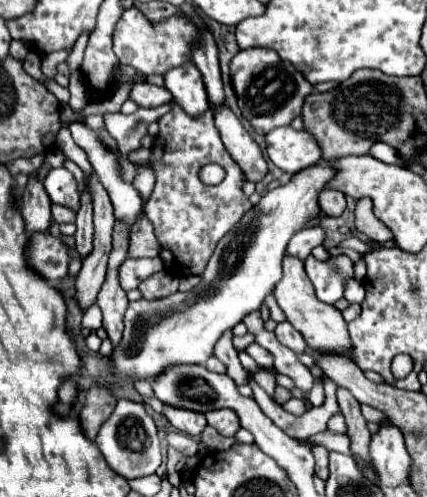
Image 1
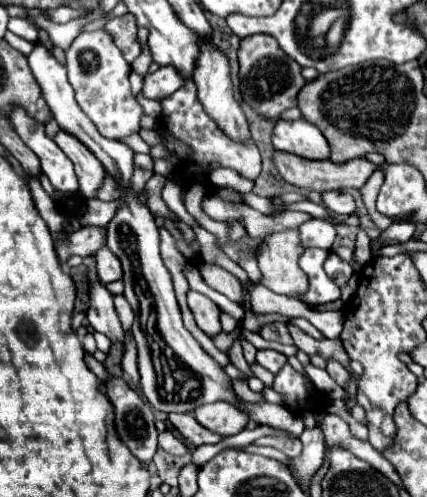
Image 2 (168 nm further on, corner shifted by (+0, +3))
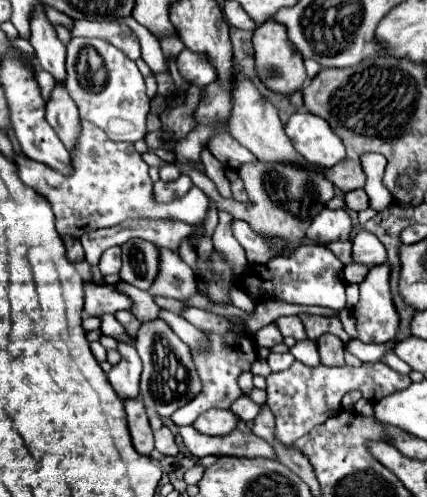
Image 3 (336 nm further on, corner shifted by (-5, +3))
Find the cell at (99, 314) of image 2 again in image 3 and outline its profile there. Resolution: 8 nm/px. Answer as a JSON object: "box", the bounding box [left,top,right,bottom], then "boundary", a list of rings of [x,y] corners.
{"box":[108,341,142,399],"boundary":[[[118,341],[118,353],[122,355],[120,363],[112,367],[108,373],[108,379],[120,399],[130,399],[136,397],[140,391],[140,373],[142,373],[142,361],[134,349],[134,345]]]}

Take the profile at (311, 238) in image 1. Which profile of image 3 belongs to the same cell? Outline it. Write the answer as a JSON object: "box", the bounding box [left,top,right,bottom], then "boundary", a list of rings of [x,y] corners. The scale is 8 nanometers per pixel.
{"box":[306,209,352,243],"boundary":[[[322,209],[312,225],[306,231],[306,237],[316,243],[332,243],[332,241],[348,241],[352,235],[352,221],[344,209]]]}

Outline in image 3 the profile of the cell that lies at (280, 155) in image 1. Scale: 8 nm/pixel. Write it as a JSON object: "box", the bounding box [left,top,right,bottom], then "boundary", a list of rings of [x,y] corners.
{"box":[284,109,346,169],"boundary":[[[304,109],[296,111],[288,119],[284,131],[290,137],[294,149],[322,169],[336,165],[346,155],[342,141],[336,137],[330,125]]]}

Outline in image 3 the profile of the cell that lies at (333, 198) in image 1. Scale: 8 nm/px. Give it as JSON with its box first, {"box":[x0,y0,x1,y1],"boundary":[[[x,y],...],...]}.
{"box":[344,189,368,211],"boundary":[[[358,189],[358,191],[350,191],[344,195],[344,203],[348,209],[354,209],[354,211],[362,211],[368,207],[368,195],[364,193],[364,189]]]}

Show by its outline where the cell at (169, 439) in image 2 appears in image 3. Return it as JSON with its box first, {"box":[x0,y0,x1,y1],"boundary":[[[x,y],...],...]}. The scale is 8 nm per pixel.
{"box":[154,427,178,455],"boundary":[[[162,427],[162,429],[154,431],[154,439],[156,439],[156,449],[162,455],[178,455],[176,439],[174,439],[174,435],[172,435],[172,431],[168,427]]]}

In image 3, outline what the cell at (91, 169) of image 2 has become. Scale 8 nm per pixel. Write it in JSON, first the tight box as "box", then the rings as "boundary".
{"box":[46,83,82,151],"boundary":[[[60,83],[52,91],[52,97],[46,105],[46,121],[52,125],[52,129],[64,143],[64,147],[68,151],[74,151],[82,125],[80,125],[80,117],[76,113],[74,101],[68,97],[68,91]]]}

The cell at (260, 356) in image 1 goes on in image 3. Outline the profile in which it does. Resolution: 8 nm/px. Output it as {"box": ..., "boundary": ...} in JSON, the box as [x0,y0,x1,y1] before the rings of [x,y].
{"box":[266,353,294,371],"boundary":[[[270,353],[266,361],[272,367],[272,371],[284,371],[294,363],[294,357],[290,353],[282,353],[282,355],[280,353]]]}

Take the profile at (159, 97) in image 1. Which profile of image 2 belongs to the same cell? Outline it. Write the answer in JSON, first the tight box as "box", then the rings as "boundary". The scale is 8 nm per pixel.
{"box":[143,65,185,101],"boundary":[[[165,65],[157,73],[145,75],[143,95],[147,99],[161,101],[161,99],[169,97],[171,93],[175,93],[177,89],[181,89],[181,85],[185,85],[185,77],[173,65]]]}

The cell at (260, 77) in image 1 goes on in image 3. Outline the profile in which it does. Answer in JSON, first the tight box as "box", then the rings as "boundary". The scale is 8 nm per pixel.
{"box":[252,21,306,95],"boundary":[[[264,21],[258,25],[252,37],[254,45],[254,65],[256,65],[256,75],[258,79],[266,85],[266,89],[280,93],[280,95],[292,95],[294,91],[304,87],[306,81],[306,71],[304,71],[304,59],[296,49],[292,49],[292,43],[286,37],[284,25],[276,21]]]}

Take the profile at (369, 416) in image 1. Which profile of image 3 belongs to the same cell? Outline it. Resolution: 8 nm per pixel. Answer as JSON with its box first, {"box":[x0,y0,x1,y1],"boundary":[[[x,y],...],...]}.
{"box":[290,341,320,367],"boundary":[[[298,341],[292,349],[290,349],[290,353],[298,359],[298,361],[302,361],[304,365],[308,365],[308,367],[316,367],[316,365],[320,365],[320,357],[318,357],[318,349],[316,349],[316,343],[314,341]]]}

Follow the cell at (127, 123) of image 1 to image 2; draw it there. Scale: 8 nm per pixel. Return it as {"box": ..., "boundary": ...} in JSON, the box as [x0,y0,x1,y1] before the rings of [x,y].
{"box":[121,135,151,153],"boundary":[[[133,135],[133,137],[129,137],[129,139],[121,139],[123,143],[127,143],[135,153],[149,153],[151,151],[151,147],[139,137],[139,135]]]}

